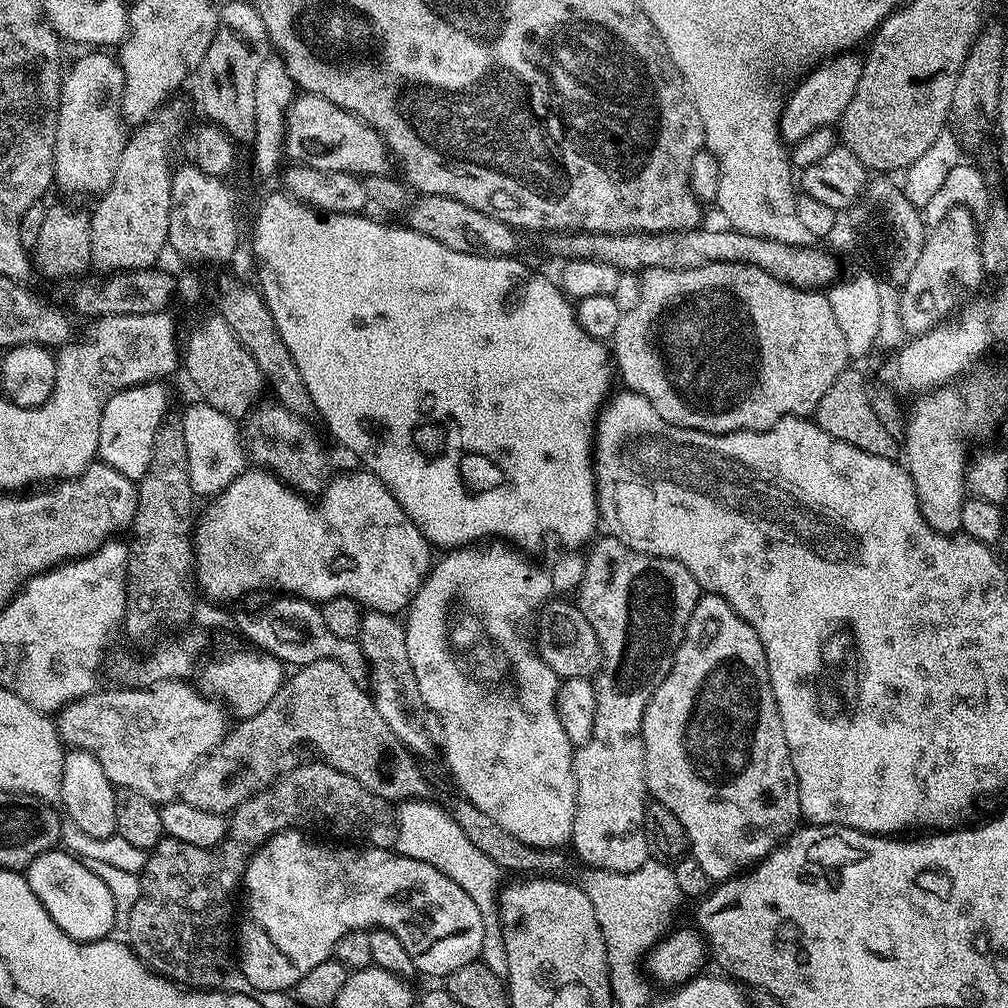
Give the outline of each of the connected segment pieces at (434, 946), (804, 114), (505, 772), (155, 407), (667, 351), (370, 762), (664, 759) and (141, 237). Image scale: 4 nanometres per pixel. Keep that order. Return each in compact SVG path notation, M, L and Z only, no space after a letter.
M300 830L273 831L264 843L253 851L248 866L244 869L244 879L242 881L244 917L241 920L239 917L238 920L238 944L240 940L238 970L245 976L246 984L249 984L253 989L280 992L295 989L298 978L302 978L302 974L314 970L314 966L326 962L335 953L338 938L357 930L371 930L373 928L390 930L394 934L394 938L398 938L398 942L402 942L402 946L406 946L406 954L410 954L417 973L423 974L425 972L428 976L446 978L454 970L458 970L467 964L475 964L481 959L480 951L483 950L484 939L486 939L482 914L478 910L478 906L474 906L474 898L470 898L470 894L466 894L466 890L462 890L462 886L458 886L453 880L446 878L446 874L442 874L442 870L438 870L426 862L418 862L418 858L403 856L401 852L390 848L374 848L371 846L336 846L340 848L331 848L330 845L319 844L318 841L311 840L308 836L311 835Z
M840 54L813 67L803 77L805 80L793 90L792 97L787 97L780 115L780 134L789 145L797 145L800 140L819 128L835 125L846 106L850 106L850 98L854 98L854 90L858 90L858 78L862 78L864 69L864 60L852 55L856 54Z
M488 542L483 546L465 546L459 550L449 551L433 563L424 584L417 590L415 598L406 609L406 650L410 650L410 666L414 666L414 678L418 678L420 703L427 711L432 712L443 724L442 741L448 751L448 764L452 767L452 776L458 787L464 791L463 799L467 803L478 806L482 814L494 818L506 834L514 834L518 842L524 842L531 848L560 848L567 845L572 839L572 826L576 813L576 779L572 773L572 754L574 745L568 741L566 730L556 713L556 692L562 683L561 677L554 674L554 670L540 657L539 651L524 637L520 629L519 620L528 620L532 615L539 613L544 605L553 599L555 592L568 592L579 589L584 577L585 557L580 554L564 554L552 564L552 572L527 560L525 553L513 550L504 542Z
M149 382L146 384L136 384L132 388L123 388L120 392L115 392L106 402L102 410L102 422L98 430L98 456L103 463L108 464L118 474L126 474L133 482L138 482L146 474L150 466L150 458L154 450L154 440L160 429L160 425L165 423L168 412L168 392L160 385L160 382Z
M714 262L697 268L650 268L643 273L640 285L642 298L634 310L621 315L616 332L610 338L610 348L614 353L614 362L618 367L618 376L624 379L625 389L642 394L654 410L666 422L690 430L702 430L710 434L730 434L731 432L765 432L779 420L787 416L811 417L822 394L834 386L838 374L849 367L850 361L846 350L846 338L842 338L842 329L834 319L834 310L830 310L830 300L823 291L795 288L793 284L783 284L778 278L766 274L758 266L735 264L734 262Z
M319 660L297 667L296 672L287 677L285 684L270 698L270 706L249 720L240 720L237 728L229 731L223 742L196 765L192 775L182 785L182 799L190 806L198 806L198 810L210 810L221 814L235 812L238 805L252 796L264 791L277 779L276 767L283 756L288 756L299 744L309 744L323 763L336 768L342 774L354 778L366 790L389 802L406 800L422 800L429 795L428 780L419 768L417 757L401 744L400 740L382 722L382 714L378 714L376 703L371 695L342 670L342 666L333 660Z
M711 594L701 595L700 601L694 606L694 614L690 614L690 622L684 631L682 642L672 659L666 678L654 690L650 702L642 718L640 737L644 743L644 777L648 787L649 797L655 803L666 806L688 835L691 859L706 870L709 881L723 882L733 876L743 873L749 866L755 866L769 856L773 850L780 847L801 823L800 795L798 794L798 778L794 774L794 762L790 758L790 746L786 742L786 734L782 730L782 718L778 714L778 706L774 698L774 690L770 686L770 674L766 666L766 654L758 634L754 634L754 626L750 626L726 602L726 598Z
M179 98L165 102L146 123L131 129L124 144L122 158L118 158L118 170L114 182L95 201L96 209L91 209L92 222L92 262L101 273L131 272L133 268L151 268L163 252L168 242L170 226L170 194L172 193L172 147L188 124L188 108Z

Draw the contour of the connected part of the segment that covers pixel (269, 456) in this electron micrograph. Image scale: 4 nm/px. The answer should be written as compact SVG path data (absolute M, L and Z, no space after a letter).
M279 402L271 403L261 403L247 417L246 447L251 459L268 471L275 472L285 484L294 486L301 494L323 493L330 479L328 448L323 438L316 433L311 419L291 412Z

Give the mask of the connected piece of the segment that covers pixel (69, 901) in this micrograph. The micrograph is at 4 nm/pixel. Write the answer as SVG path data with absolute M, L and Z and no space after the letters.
M53 850L38 854L34 862L26 869L30 890L42 902L42 906L54 918L54 922L63 932L69 933L73 940L94 942L107 940L115 929L114 898L108 886L97 874L84 865L79 856L73 856L67 850Z

